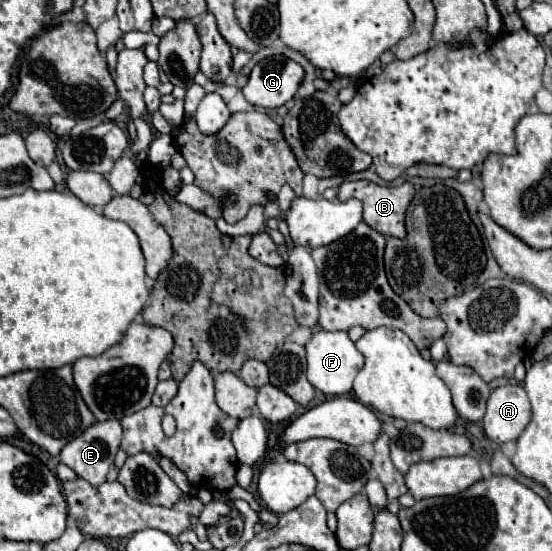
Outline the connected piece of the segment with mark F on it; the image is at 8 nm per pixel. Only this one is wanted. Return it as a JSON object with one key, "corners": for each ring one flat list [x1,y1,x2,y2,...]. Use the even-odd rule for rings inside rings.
{"corners":[[315,331,307,349,307,379,315,389,319,389,325,395,347,395,353,387,355,375,361,371,365,359,363,353,355,347,355,343,349,339,347,331]]}

